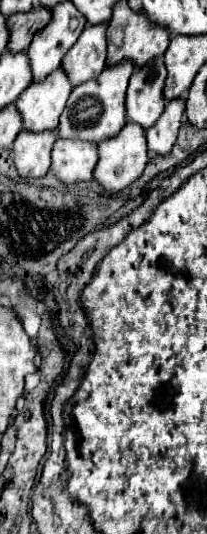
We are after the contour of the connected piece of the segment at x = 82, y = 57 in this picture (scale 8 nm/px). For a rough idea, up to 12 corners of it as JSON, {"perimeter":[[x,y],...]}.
{"perimeter":[[88,25],[62,59],[72,85],[102,73],[106,27]]}

